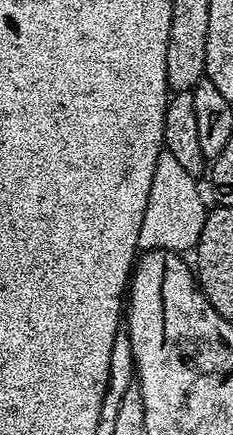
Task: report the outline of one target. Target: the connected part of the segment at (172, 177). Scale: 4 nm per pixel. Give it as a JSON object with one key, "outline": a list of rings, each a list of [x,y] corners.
{"outline":[[[165,151],[160,153],[153,171],[153,187],[149,191],[145,219],[141,219],[140,250],[174,249],[180,255],[186,254],[186,249],[187,252],[194,250],[209,212],[209,205],[203,202],[203,193],[195,181],[198,181],[196,174],[185,171],[174,155]]]}

